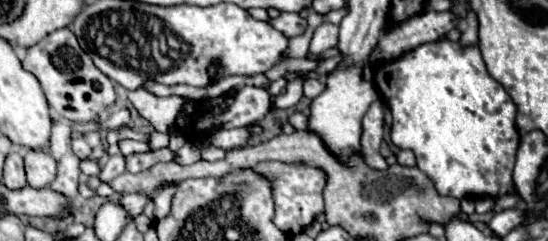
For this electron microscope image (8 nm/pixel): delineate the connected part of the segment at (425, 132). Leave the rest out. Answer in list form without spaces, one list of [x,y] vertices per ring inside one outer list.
[[[438,39],[424,43],[400,57],[382,61],[374,69],[374,85],[388,105],[394,123],[390,139],[398,149],[410,149],[416,155],[418,169],[422,169],[434,183],[440,195],[464,199],[464,197],[492,197],[494,213],[514,207],[520,195],[512,181],[512,169],[518,149],[518,129],[516,129],[516,105],[504,87],[494,81],[482,61],[478,45],[462,47],[458,41]]]

